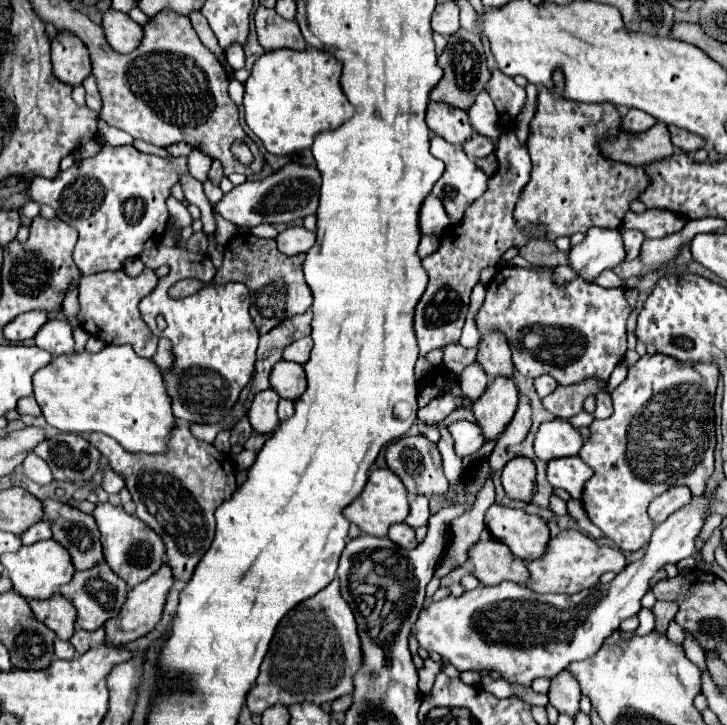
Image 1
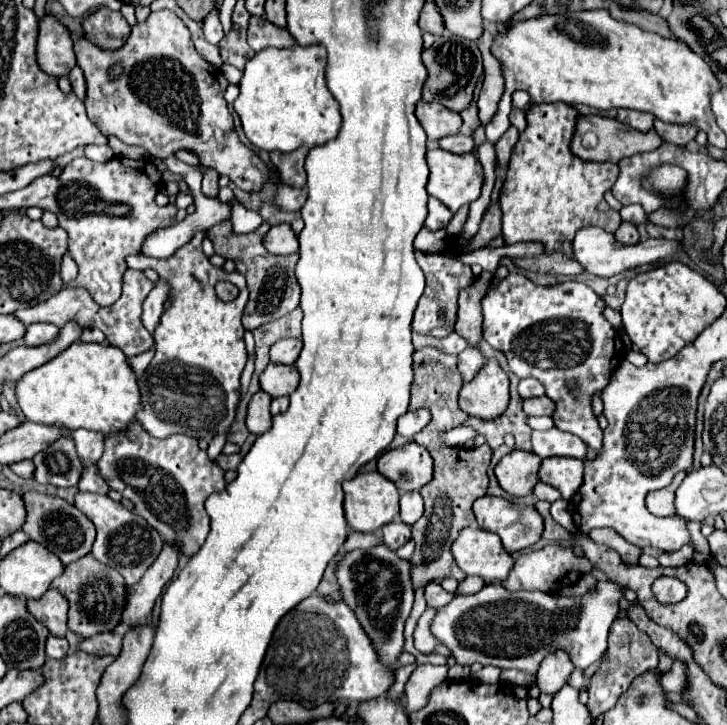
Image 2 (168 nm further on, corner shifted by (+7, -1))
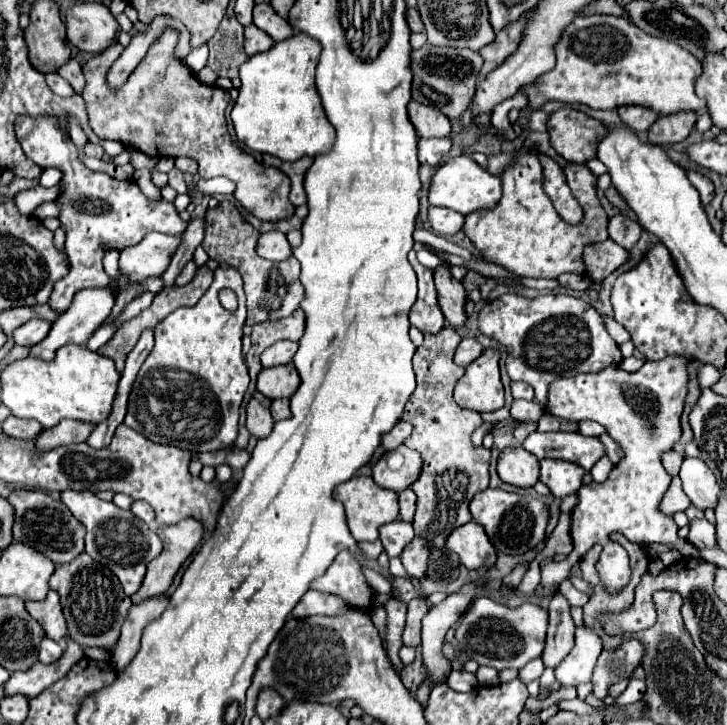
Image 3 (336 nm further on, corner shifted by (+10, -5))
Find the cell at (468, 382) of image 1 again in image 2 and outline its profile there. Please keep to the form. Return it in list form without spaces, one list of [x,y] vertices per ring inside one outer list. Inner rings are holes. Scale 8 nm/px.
[[[466,347],[466,349],[458,355],[458,369],[460,369],[464,381],[470,381],[484,363],[486,363],[486,357],[484,357],[482,351],[476,349],[476,347]]]

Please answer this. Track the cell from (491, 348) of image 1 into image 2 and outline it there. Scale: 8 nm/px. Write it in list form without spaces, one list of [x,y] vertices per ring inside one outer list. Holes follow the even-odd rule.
[[[472,283],[468,289],[460,289],[456,333],[462,335],[472,347],[482,339],[482,307],[480,301],[488,291],[490,283]]]

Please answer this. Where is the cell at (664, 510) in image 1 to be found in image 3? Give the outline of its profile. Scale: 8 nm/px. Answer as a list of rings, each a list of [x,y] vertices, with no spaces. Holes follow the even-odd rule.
[[[673,477],[671,487],[665,491],[661,503],[659,503],[659,511],[665,515],[673,515],[677,511],[685,511],[689,507],[689,499],[685,497],[683,489],[681,489],[681,479]]]

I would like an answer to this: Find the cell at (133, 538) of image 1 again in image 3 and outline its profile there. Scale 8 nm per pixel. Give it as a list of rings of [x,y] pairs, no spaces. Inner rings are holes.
[[[63,491],[61,501],[69,507],[69,511],[85,525],[85,553],[89,553],[97,563],[107,565],[121,581],[127,595],[133,595],[145,577],[145,569],[151,559],[161,553],[161,539],[155,531],[149,529],[147,523],[137,519],[131,511],[117,509],[111,501],[103,501],[95,497],[91,491]]]

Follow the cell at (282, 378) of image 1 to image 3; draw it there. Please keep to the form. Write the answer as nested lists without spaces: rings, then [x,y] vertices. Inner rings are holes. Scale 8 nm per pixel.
[[[293,363],[261,369],[257,377],[257,391],[269,399],[291,397],[293,391],[299,387],[299,373]]]

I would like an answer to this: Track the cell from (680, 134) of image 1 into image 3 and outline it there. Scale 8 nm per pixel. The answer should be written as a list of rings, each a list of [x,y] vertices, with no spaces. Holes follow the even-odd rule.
[[[675,113],[669,117],[659,117],[649,129],[647,137],[653,145],[671,145],[687,139],[697,117],[693,113]]]

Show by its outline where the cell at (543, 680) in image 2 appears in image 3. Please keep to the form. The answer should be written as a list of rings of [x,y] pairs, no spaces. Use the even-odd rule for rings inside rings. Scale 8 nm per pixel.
[[[555,593],[549,603],[549,631],[545,641],[545,651],[541,655],[545,667],[555,669],[573,649],[573,619],[569,615],[569,603],[563,595]]]

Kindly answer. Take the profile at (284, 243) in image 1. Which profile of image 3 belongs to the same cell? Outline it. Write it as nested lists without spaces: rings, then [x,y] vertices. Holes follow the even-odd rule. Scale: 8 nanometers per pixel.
[[[281,231],[261,233],[257,241],[257,253],[269,261],[285,261],[293,257],[293,249],[287,241],[287,235]]]

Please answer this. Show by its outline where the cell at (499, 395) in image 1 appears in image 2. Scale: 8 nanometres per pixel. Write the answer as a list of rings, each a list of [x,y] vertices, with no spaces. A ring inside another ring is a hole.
[[[488,359],[480,373],[460,389],[460,409],[472,417],[494,419],[506,411],[508,401],[508,375],[496,359]]]

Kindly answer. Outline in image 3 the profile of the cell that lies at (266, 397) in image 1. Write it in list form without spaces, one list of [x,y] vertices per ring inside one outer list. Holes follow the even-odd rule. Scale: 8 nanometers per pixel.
[[[259,391],[253,395],[253,399],[247,403],[247,429],[253,437],[263,439],[271,433],[273,429],[273,417],[269,413],[271,399],[261,395]]]

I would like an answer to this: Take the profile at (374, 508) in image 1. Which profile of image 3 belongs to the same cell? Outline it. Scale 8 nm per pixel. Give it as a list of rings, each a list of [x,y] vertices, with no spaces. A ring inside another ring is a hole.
[[[351,477],[349,481],[341,483],[333,495],[335,495],[335,499],[339,499],[345,505],[347,525],[349,525],[351,535],[357,541],[375,541],[379,537],[381,525],[399,519],[397,493],[379,487],[371,477]]]

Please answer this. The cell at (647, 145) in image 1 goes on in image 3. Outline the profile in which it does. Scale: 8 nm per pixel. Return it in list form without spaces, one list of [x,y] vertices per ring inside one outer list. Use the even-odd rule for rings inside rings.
[[[569,107],[553,113],[547,127],[555,151],[571,163],[587,163],[597,159],[597,145],[609,133],[599,119]]]

